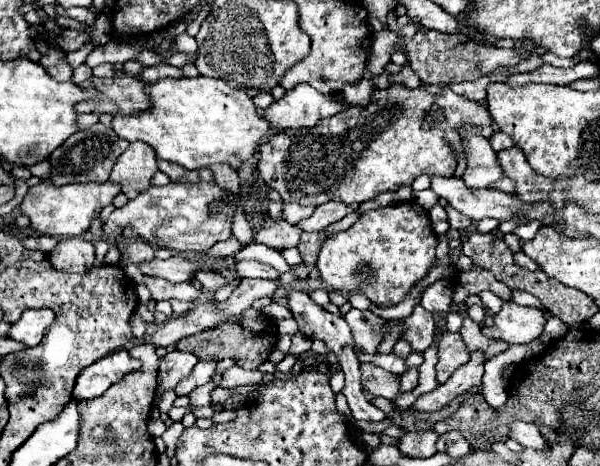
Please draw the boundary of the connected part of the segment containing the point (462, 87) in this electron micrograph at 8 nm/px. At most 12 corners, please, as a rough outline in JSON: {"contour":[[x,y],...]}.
{"contour":[[473,82],[452,83],[447,85],[456,94],[469,100],[485,102],[485,92],[477,92]]}

